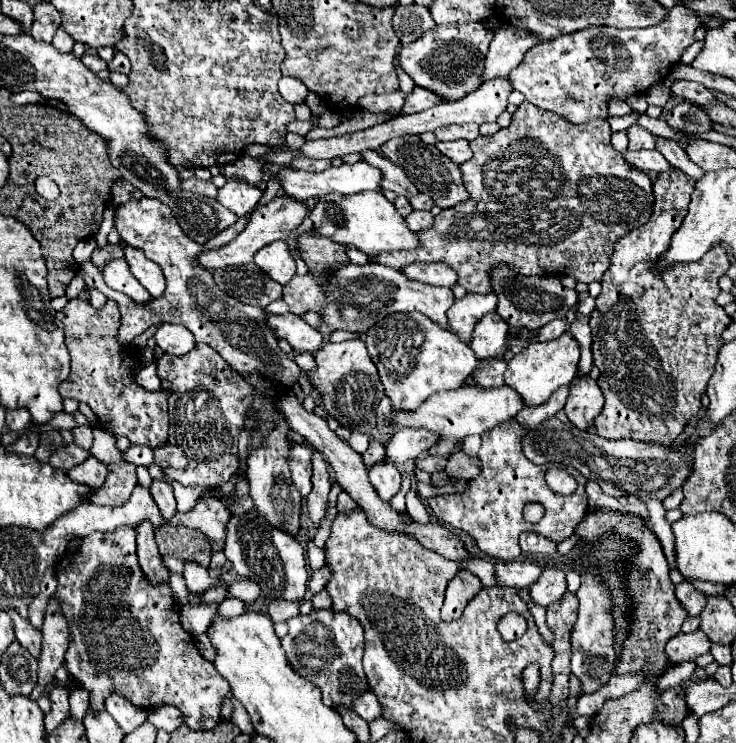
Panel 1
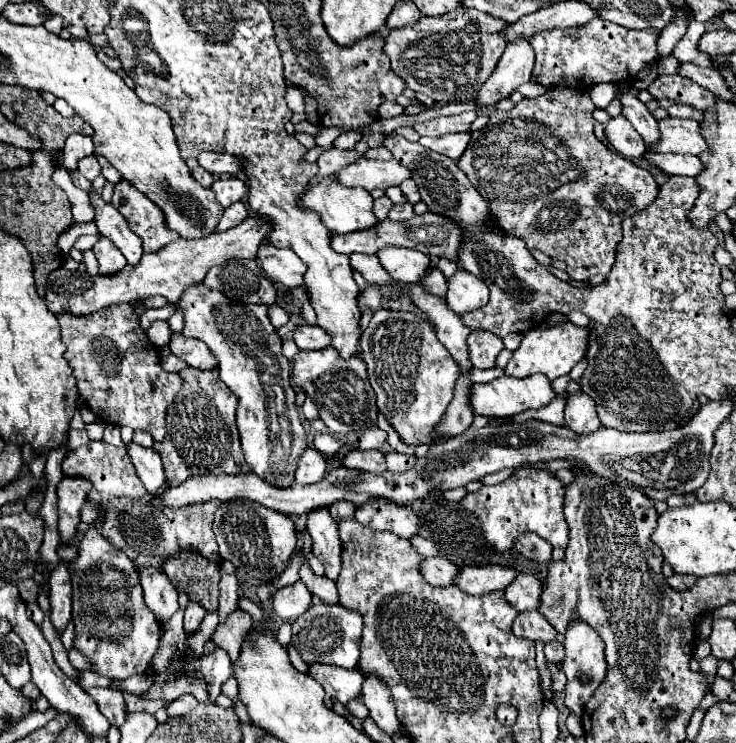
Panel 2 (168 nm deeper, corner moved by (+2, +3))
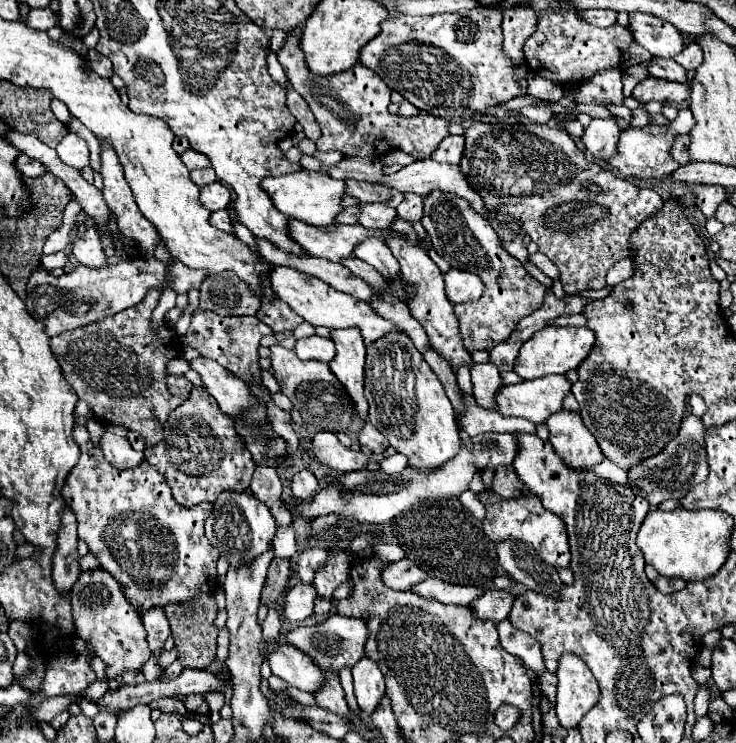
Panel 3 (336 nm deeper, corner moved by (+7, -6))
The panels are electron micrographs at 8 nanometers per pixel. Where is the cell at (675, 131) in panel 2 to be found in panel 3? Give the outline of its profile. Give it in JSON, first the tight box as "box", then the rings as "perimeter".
{"box":[605,108,695,178],"perimeter":[[[681,108],[679,116],[665,128],[665,126],[643,126],[643,128],[629,128],[627,132],[621,132],[617,142],[617,154],[613,158],[607,158],[605,164],[615,168],[621,176],[627,178],[661,178],[667,174],[673,174],[673,170],[679,168],[679,164],[669,156],[669,150],[673,146],[673,140],[677,134],[685,134],[695,126],[693,114],[689,108]]]}

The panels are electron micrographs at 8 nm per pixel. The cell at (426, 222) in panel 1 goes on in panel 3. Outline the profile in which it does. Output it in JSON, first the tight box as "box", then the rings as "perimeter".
{"box":[357,204,397,230],"perimeter":[[[357,204],[359,206],[359,224],[365,228],[385,230],[397,216],[397,212],[389,206],[381,204]]]}

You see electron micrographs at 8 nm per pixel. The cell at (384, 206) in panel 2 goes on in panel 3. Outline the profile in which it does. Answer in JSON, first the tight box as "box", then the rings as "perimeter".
{"box":[335,206,357,224],"perimeter":[[[351,206],[351,208],[343,208],[337,218],[335,218],[339,224],[355,224],[357,222],[357,206]]]}

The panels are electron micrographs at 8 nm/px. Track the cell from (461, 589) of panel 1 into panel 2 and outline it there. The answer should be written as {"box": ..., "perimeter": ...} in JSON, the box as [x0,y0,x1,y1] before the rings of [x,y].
{"box":[422,557,458,587],"perimeter":[[[428,557],[422,565],[424,579],[434,587],[448,587],[454,585],[454,573],[458,573],[458,565],[446,561],[446,557]]]}

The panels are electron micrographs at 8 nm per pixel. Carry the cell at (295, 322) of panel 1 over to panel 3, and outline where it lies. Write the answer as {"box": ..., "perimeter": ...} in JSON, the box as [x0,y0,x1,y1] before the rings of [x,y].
{"box":[295,336,335,362],"perimeter":[[[309,336],[303,340],[297,340],[295,344],[295,354],[301,360],[319,360],[319,362],[331,362],[335,356],[335,344],[331,338],[321,338],[321,336]]]}

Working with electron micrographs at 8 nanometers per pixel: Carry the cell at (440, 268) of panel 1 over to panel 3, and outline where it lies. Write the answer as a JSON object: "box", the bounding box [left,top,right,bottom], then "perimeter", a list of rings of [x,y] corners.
{"box":[353,238,401,278],"perimeter":[[[367,238],[365,242],[361,242],[361,246],[357,246],[357,250],[353,250],[353,256],[371,264],[385,278],[393,278],[393,276],[401,274],[399,262],[393,258],[393,254],[385,246],[385,242],[379,238]]]}

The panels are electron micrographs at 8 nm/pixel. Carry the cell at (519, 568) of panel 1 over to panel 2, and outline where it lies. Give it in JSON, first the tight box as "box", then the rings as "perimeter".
{"box":[456,565,518,595],"perimeter":[[[470,565],[462,569],[456,577],[456,587],[470,595],[482,595],[496,589],[506,589],[510,581],[518,575],[516,569],[500,565]]]}

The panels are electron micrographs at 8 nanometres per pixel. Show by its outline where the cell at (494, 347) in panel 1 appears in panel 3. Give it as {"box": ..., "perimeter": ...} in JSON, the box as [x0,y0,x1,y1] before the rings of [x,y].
{"box":[471,362,503,410],"perimeter":[[[485,362],[485,364],[475,364],[471,368],[471,378],[473,378],[473,396],[477,404],[485,410],[497,410],[497,390],[501,390],[503,380],[495,364]]]}

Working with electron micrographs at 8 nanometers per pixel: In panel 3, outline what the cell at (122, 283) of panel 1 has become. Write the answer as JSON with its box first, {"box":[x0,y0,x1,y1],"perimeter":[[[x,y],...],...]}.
{"box":[71,226,107,268],"perimeter":[[[91,226],[85,230],[85,234],[79,238],[73,240],[73,250],[71,254],[85,266],[93,266],[93,268],[99,268],[99,266],[105,266],[107,262],[107,256],[101,248],[101,242],[99,242],[99,236],[97,236],[97,230]]]}

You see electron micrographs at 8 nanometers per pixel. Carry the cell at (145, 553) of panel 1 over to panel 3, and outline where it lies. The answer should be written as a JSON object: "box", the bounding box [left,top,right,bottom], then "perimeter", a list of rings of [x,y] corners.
{"box":[141,608,171,654],"perimeter":[[[153,608],[153,610],[143,612],[143,614],[141,614],[141,620],[143,620],[145,630],[147,630],[147,642],[149,642],[151,652],[153,652],[153,654],[161,652],[167,636],[171,634],[163,608]]]}

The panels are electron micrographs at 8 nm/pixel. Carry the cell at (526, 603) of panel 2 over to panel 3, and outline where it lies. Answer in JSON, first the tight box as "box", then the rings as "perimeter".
{"box":[469,590,513,622],"perimeter":[[[485,590],[481,598],[473,600],[469,604],[471,612],[479,620],[491,620],[491,622],[501,622],[509,616],[513,604],[513,596],[505,590]]]}

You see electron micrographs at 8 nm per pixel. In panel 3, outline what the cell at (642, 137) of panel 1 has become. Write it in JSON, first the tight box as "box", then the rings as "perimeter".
{"box":[581,118,619,158],"perimeter":[[[593,118],[581,136],[583,146],[595,158],[609,158],[615,154],[619,140],[619,128],[615,118]]]}

